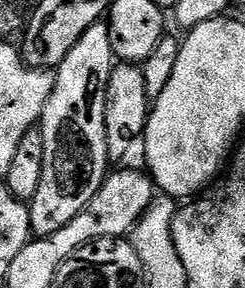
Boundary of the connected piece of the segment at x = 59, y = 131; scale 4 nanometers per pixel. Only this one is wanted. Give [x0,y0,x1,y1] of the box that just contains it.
[29,22,115,237]

